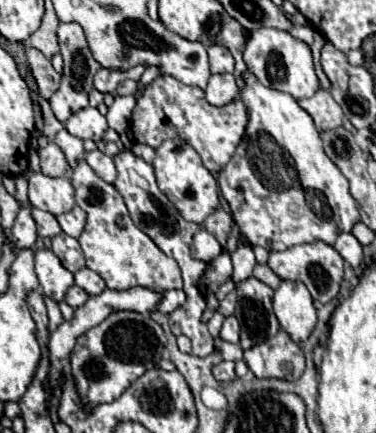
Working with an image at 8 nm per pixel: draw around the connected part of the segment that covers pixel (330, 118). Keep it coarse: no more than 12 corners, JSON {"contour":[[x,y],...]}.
{"contour":[[319,88],[299,106],[319,132],[339,128],[343,110],[327,90]]}

